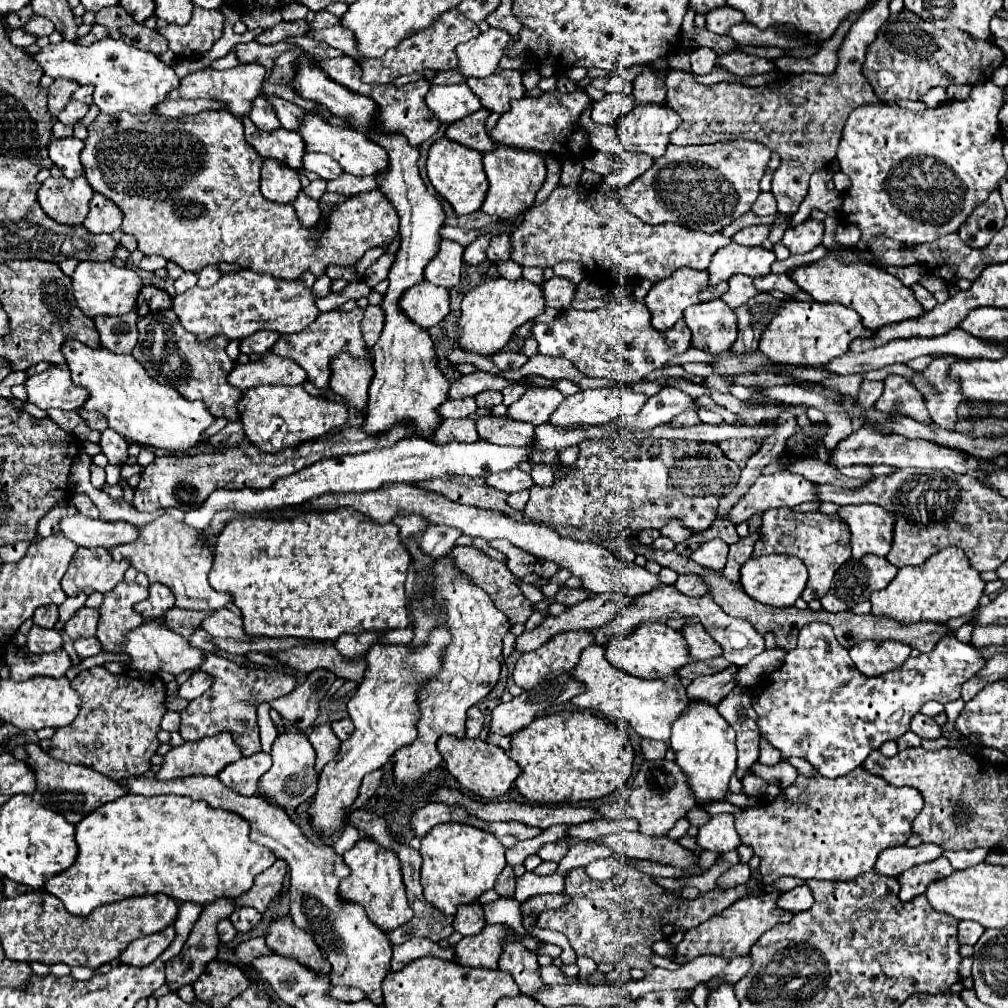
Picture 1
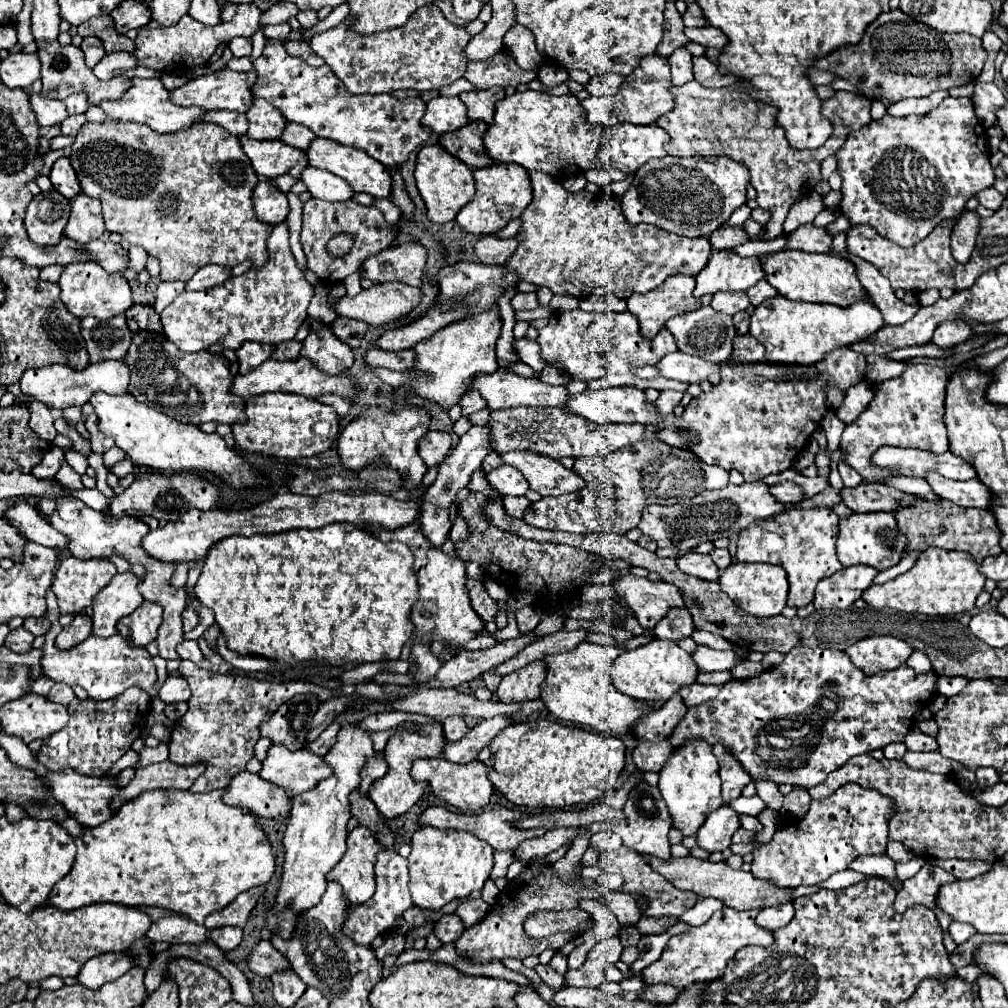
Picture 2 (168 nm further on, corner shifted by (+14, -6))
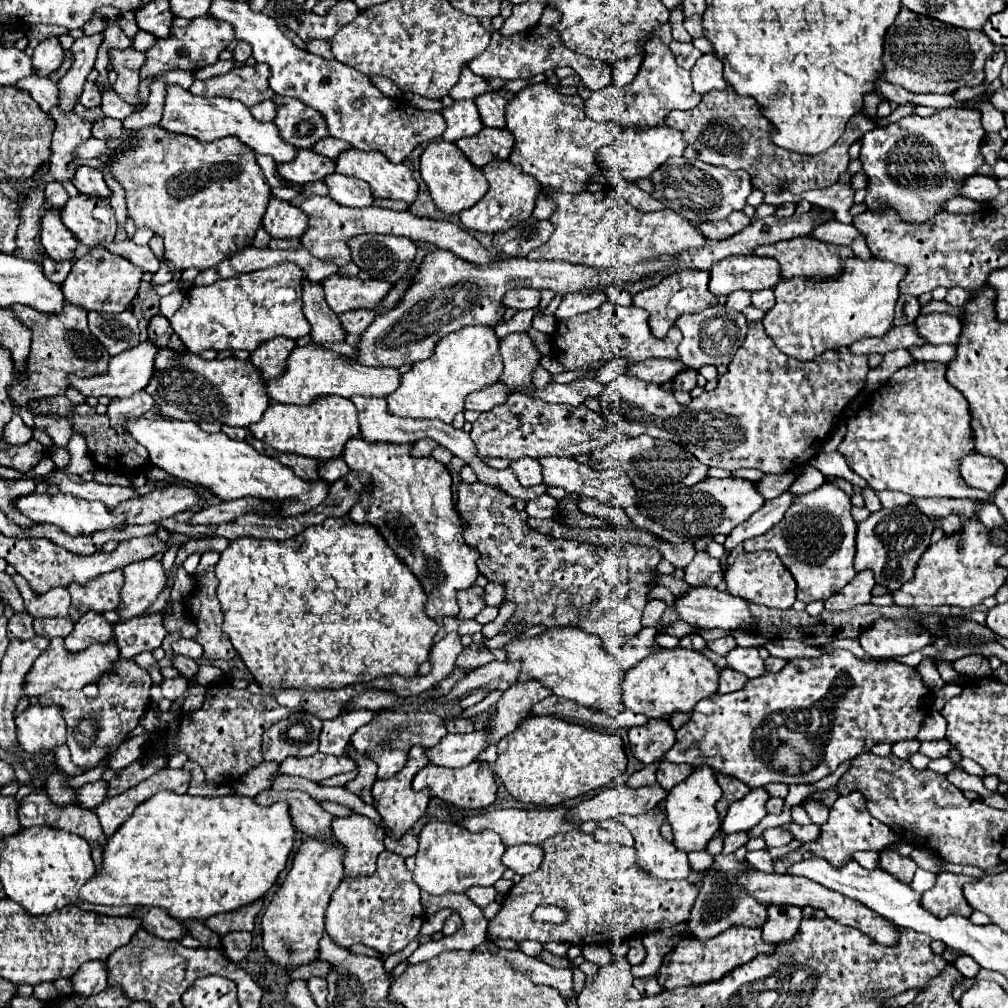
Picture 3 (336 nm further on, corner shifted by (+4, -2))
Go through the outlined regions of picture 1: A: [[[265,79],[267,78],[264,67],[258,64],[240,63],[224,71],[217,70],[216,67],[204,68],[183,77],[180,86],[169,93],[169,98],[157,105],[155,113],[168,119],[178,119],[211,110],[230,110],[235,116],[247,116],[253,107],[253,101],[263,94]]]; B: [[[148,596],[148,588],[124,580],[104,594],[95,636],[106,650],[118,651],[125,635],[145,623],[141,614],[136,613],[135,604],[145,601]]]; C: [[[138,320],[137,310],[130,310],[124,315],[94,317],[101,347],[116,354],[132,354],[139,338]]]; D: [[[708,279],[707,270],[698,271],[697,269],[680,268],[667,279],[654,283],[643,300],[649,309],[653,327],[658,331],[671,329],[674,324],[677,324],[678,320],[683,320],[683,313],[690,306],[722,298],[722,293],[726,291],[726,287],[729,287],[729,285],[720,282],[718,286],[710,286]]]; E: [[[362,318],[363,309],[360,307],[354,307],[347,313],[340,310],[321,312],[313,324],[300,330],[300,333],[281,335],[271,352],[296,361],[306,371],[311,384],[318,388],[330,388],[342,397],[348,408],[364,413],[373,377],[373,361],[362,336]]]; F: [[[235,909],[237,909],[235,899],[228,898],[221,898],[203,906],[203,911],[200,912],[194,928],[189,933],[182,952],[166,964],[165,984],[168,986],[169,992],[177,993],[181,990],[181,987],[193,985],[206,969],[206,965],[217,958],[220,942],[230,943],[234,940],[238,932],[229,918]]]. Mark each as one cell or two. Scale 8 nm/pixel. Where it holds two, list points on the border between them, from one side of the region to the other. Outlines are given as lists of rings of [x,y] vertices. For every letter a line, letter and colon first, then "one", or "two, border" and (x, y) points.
A: two, border (168, 98), (213, 98), (221, 100), (229, 109)
B: one
C: one
D: one
E: two, border (369, 355), (359, 357), (348, 352), (340, 352), (330, 362), (329, 387)
F: two, border (228, 918), (223, 918), (216, 925), (216, 933), (221, 941)

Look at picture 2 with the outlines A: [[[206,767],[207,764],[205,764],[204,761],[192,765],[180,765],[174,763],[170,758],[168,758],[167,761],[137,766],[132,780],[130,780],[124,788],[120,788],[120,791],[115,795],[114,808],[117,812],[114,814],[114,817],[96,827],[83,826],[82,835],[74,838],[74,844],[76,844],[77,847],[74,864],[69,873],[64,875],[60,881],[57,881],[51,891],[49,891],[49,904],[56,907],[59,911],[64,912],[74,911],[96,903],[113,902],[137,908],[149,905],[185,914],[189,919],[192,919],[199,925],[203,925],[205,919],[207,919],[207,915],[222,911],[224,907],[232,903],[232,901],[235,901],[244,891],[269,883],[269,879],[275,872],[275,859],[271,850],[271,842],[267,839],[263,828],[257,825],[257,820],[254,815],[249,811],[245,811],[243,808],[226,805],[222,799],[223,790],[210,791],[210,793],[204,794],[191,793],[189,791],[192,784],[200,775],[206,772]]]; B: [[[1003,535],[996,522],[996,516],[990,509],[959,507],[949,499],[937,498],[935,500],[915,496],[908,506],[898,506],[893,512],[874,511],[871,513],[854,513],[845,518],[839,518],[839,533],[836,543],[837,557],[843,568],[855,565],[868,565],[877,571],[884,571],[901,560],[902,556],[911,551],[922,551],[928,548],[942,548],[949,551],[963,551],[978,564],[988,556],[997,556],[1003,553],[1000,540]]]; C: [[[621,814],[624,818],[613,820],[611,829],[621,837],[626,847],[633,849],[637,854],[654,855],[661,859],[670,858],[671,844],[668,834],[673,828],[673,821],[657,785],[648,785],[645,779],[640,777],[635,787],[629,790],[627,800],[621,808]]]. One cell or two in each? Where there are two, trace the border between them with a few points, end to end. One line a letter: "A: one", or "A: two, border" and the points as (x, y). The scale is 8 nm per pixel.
A: two, border (188, 790), (162, 788), (148, 790), (132, 799), (128, 799), (118, 810)
B: two, border (893, 512), (897, 528), (904, 538), (901, 556)
C: one

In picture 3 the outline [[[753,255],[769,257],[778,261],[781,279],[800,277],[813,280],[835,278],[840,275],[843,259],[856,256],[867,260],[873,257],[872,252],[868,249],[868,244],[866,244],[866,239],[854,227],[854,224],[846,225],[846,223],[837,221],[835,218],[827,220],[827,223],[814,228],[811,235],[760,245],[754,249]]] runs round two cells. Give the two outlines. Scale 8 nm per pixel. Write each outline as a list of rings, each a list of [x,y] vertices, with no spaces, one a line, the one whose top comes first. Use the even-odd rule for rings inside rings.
[[[835,218],[827,220],[827,223],[823,223],[822,226],[818,226],[811,231],[811,236],[830,243],[833,245],[845,245],[850,247],[850,250],[854,252],[854,256],[860,259],[867,260],[872,258],[872,252],[868,249],[866,239],[854,227],[854,224],[847,224],[837,221]]]
[[[811,235],[760,245],[754,249],[753,255],[757,257],[769,257],[778,261],[781,279],[800,277],[802,279],[813,280],[835,278],[841,274],[841,261],[855,257],[850,247],[826,243]]]

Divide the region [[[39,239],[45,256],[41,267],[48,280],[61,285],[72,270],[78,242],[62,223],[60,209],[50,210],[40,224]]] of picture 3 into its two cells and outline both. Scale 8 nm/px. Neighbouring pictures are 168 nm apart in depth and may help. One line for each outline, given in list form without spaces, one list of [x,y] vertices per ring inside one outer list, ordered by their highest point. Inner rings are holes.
[[[60,209],[50,210],[40,224],[39,239],[45,257],[54,261],[73,261],[78,242],[62,223]]]
[[[43,256],[41,267],[43,268],[44,276],[48,280],[53,280],[54,283],[61,285],[66,280],[68,273],[72,270],[73,261],[54,261],[50,257]]]

